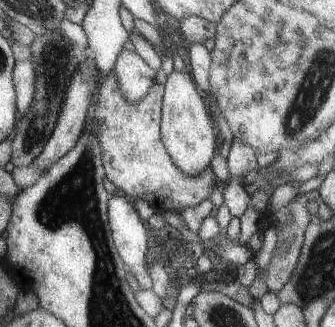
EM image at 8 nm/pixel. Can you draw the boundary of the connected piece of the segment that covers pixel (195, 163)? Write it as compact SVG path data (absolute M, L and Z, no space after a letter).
M172 72L167 76L163 93L162 140L172 163L186 175L198 175L209 167L212 154L216 152L216 136L212 130L212 120L206 110L206 100L196 90L194 78L188 72Z

